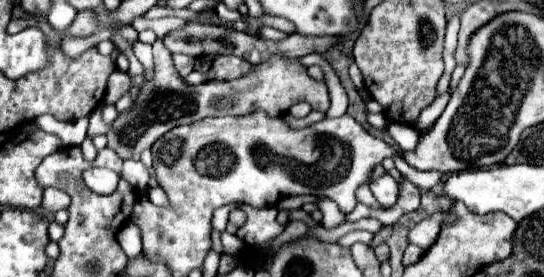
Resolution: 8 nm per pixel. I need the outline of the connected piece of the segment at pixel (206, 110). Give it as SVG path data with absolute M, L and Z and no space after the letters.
M170 52L154 54L154 72L150 78L144 78L140 92L128 112L122 112L106 132L108 148L112 148L122 160L140 160L140 154L150 148L162 134L180 126L192 124L208 116L242 116L254 112L256 108L264 110L268 116L284 116L290 106L298 102L308 102L314 110L326 112L330 108L330 96L324 82L316 82L306 74L306 68L296 64L296 60L286 60L274 56L264 64L252 66L246 76L236 80L210 80L200 86L190 86L172 66Z

